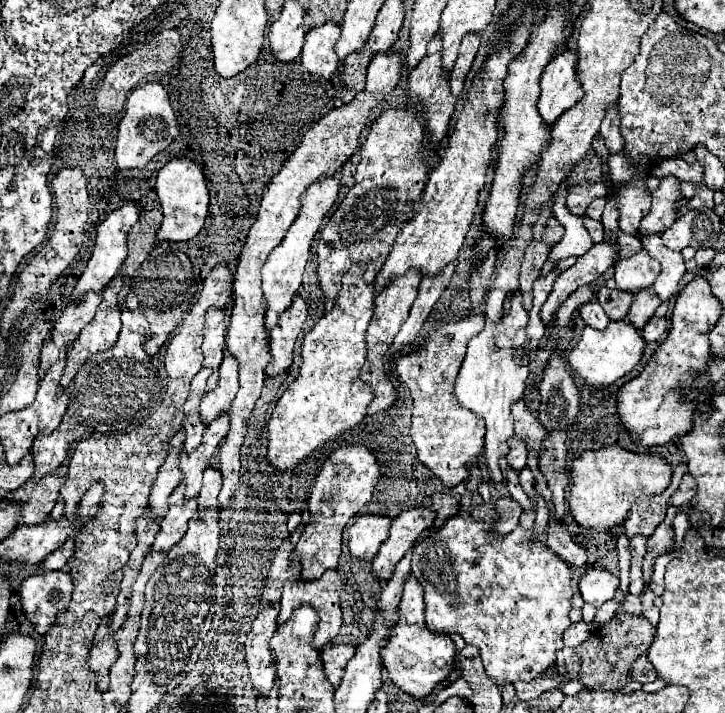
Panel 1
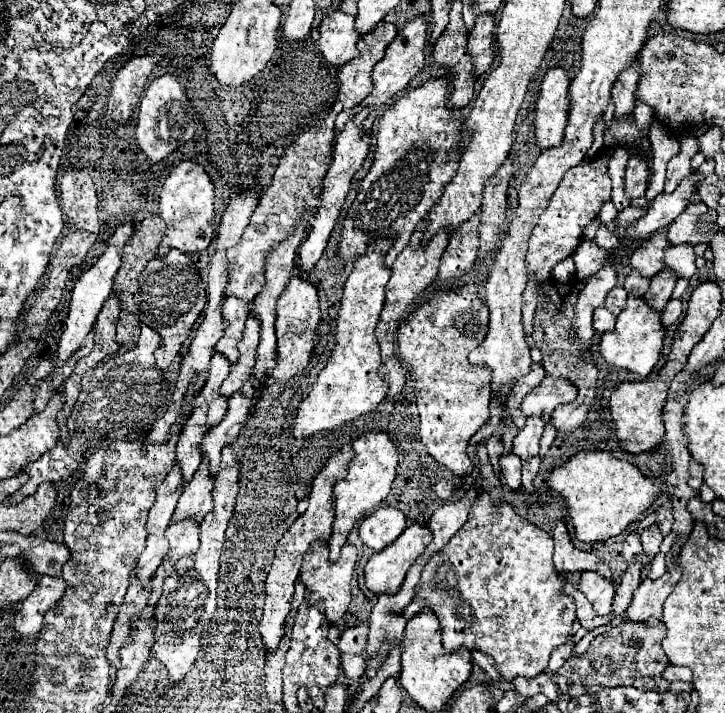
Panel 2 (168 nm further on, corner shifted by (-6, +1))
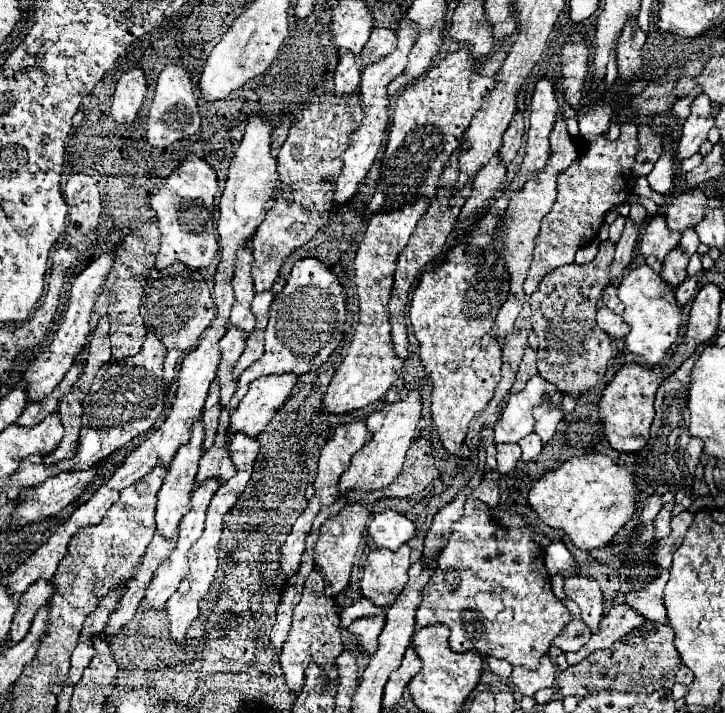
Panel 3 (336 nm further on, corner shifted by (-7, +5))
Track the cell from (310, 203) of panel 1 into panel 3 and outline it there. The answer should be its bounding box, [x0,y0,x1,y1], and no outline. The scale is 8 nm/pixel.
[332,16,416,208]

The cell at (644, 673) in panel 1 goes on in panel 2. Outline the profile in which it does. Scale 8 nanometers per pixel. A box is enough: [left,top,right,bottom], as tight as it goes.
[663,666,691,682]

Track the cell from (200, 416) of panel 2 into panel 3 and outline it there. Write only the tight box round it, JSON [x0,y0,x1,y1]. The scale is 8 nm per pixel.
[202,380,222,450]

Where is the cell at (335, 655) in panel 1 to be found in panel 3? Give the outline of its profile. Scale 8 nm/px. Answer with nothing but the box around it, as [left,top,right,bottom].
[348,614,384,656]

